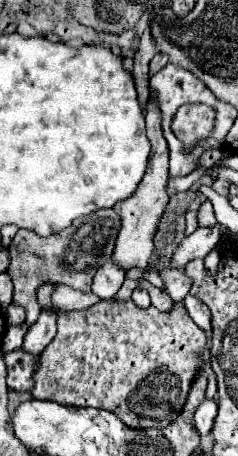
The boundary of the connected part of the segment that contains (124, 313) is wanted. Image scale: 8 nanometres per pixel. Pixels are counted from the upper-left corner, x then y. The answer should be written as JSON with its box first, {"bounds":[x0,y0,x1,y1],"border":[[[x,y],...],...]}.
{"bounds":[32,300,206,428],"border":[[[104,300],[104,316],[102,312],[98,310],[102,304],[94,304],[92,307],[86,310],[76,310],[76,312],[62,312],[57,317],[57,334],[54,340],[46,346],[46,350],[40,354],[40,368],[36,372],[36,384],[34,384],[34,390],[32,390],[32,398],[36,400],[52,400],[52,402],[58,402],[58,404],[64,404],[64,406],[92,406],[92,408],[102,408],[102,410],[108,410],[108,412],[114,412],[116,416],[120,416],[120,420],[132,428],[166,428],[176,416],[178,412],[184,408],[186,404],[186,398],[188,398],[188,392],[190,392],[190,386],[192,386],[192,380],[200,374],[202,370],[202,354],[206,350],[206,334],[204,330],[200,330],[192,318],[188,316],[188,312],[184,310],[184,306],[178,302],[176,308],[172,312],[160,312],[156,310],[154,306],[142,310],[142,308],[136,308],[136,304],[132,300]]]}

